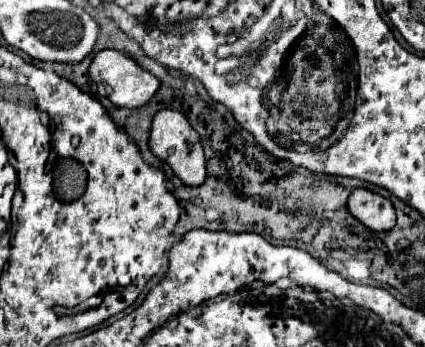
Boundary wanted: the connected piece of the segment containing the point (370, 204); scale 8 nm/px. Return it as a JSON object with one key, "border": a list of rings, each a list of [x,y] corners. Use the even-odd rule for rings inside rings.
{"border":[[[364,187],[350,193],[348,211],[372,231],[390,231],[396,225],[396,213],[392,203]]]}

